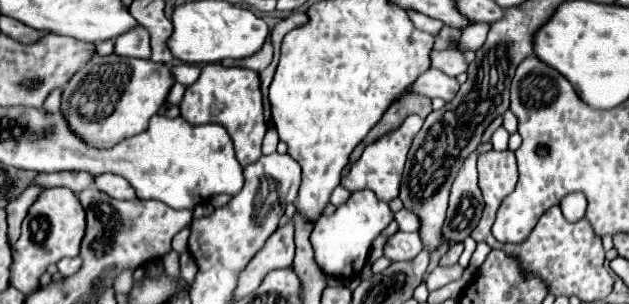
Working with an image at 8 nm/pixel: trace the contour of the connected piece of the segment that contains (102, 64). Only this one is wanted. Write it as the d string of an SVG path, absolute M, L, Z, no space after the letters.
M117 54L95 56L63 88L61 114L81 142L105 150L143 132L149 118L165 102L173 82L169 66L165 64L139 58L119 58Z

